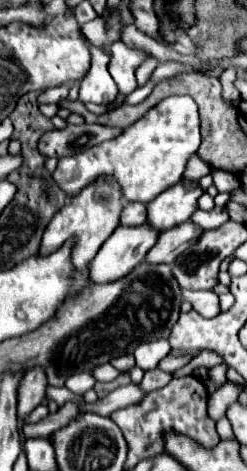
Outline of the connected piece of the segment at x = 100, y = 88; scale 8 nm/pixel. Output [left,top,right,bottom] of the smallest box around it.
[79,48,117,104]

